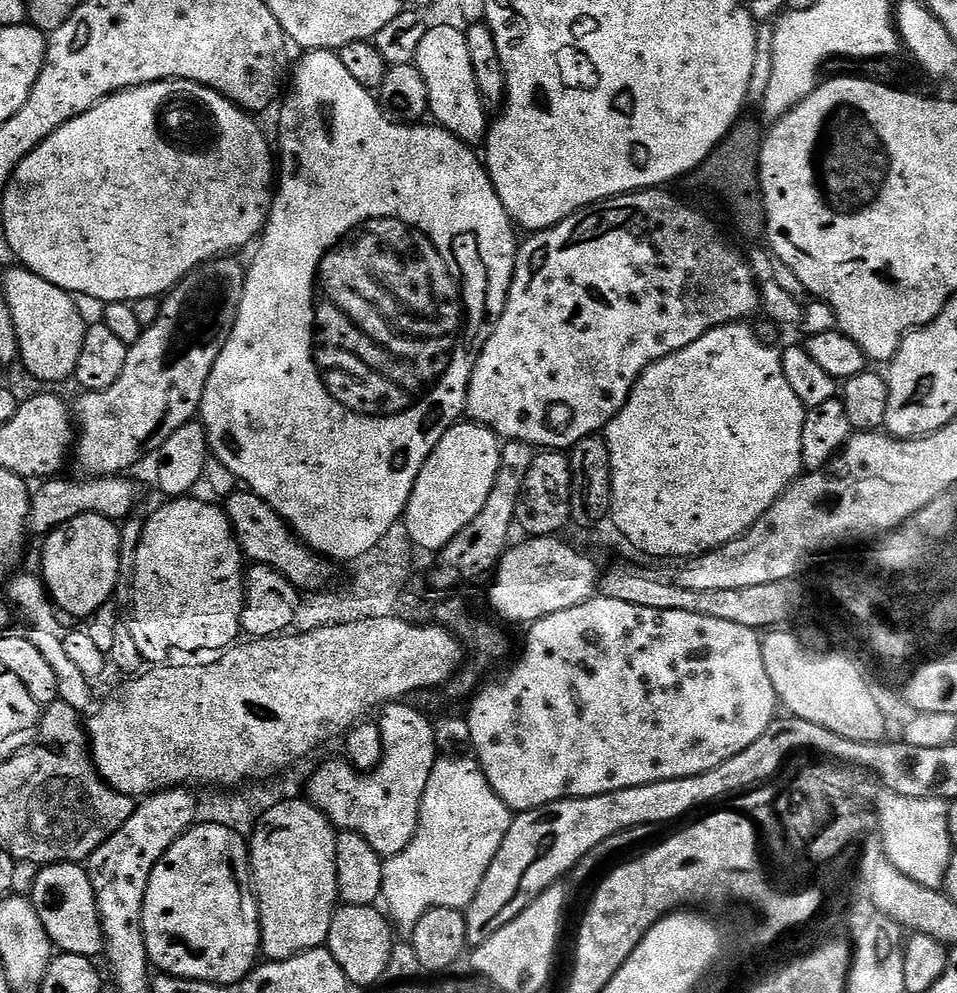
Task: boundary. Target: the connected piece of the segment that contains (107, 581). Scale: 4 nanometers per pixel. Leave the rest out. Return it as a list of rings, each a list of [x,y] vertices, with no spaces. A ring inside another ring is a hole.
[[[84,512],[81,516],[70,518],[64,524],[57,524],[43,537],[44,553],[40,556],[40,568],[44,585],[53,604],[65,617],[95,617],[104,603],[111,601],[118,582],[120,562],[120,529],[117,521],[97,512]]]

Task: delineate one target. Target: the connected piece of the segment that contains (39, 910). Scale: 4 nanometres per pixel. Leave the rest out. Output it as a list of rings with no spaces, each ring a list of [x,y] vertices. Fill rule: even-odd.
[[[50,864],[39,869],[36,881],[32,884],[30,899],[46,934],[60,952],[69,952],[89,958],[96,958],[104,950],[104,932],[100,929],[100,915],[94,898],[94,890],[90,886],[87,871],[80,864]]]

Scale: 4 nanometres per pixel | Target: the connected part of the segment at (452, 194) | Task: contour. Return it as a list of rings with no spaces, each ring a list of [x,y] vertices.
[[[314,50],[305,51],[300,61],[295,61],[290,72],[290,91],[283,97],[280,108],[280,144],[278,140],[278,191],[274,196],[274,203],[268,210],[268,223],[265,224],[262,235],[255,245],[256,257],[252,260],[252,268],[247,269],[244,278],[244,293],[242,294],[242,306],[238,310],[238,318],[210,370],[210,378],[204,387],[204,397],[200,403],[199,419],[204,425],[204,432],[208,435],[208,447],[211,455],[220,460],[229,468],[237,481],[244,480],[249,489],[257,492],[265,502],[283,518],[288,527],[321,557],[329,556],[332,560],[347,562],[356,552],[364,552],[372,540],[383,536],[391,526],[401,522],[410,498],[410,490],[414,488],[414,482],[426,462],[426,458],[438,446],[438,442],[444,437],[447,428],[452,427],[465,415],[468,407],[468,387],[472,377],[472,367],[476,364],[475,355],[470,351],[453,351],[448,366],[440,376],[440,388],[420,404],[420,408],[412,408],[412,412],[400,411],[396,420],[360,420],[360,412],[350,410],[342,402],[338,402],[326,390],[321,369],[316,367],[314,355],[314,343],[312,344],[312,332],[316,328],[317,302],[314,298],[314,282],[316,271],[324,261],[325,256],[333,251],[350,232],[355,232],[360,225],[368,220],[403,220],[409,229],[426,234],[432,232],[432,240],[448,252],[448,256],[456,256],[455,268],[464,268],[464,288],[468,288],[468,308],[472,308],[472,324],[468,324],[468,333],[463,339],[468,342],[479,341],[495,325],[496,320],[502,314],[502,310],[508,301],[508,291],[512,285],[512,275],[516,269],[516,253],[518,251],[518,239],[512,233],[514,221],[509,216],[498,194],[494,190],[492,180],[488,177],[488,169],[482,163],[481,157],[476,156],[469,145],[464,144],[454,134],[450,134],[445,128],[432,122],[419,124],[395,124],[390,122],[382,114],[380,101],[369,89],[364,88],[342,66],[339,55],[335,51]]]

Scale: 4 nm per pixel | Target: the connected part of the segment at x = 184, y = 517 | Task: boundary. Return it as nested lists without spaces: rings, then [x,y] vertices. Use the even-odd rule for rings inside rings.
[[[172,498],[164,504],[152,517],[143,521],[144,529],[141,534],[141,541],[138,542],[138,548],[136,557],[134,558],[133,566],[133,598],[134,598],[134,610],[136,611],[137,625],[140,627],[140,635],[143,637],[143,643],[148,644],[152,648],[157,648],[160,652],[212,652],[208,654],[216,654],[221,650],[227,650],[232,647],[233,644],[237,643],[242,636],[242,621],[244,619],[244,609],[246,607],[244,603],[244,582],[246,579],[246,557],[243,552],[240,551],[240,543],[236,540],[236,534],[232,531],[232,524],[228,521],[228,513],[223,507],[220,508],[216,504],[207,504],[204,500],[192,500],[193,498]]]

